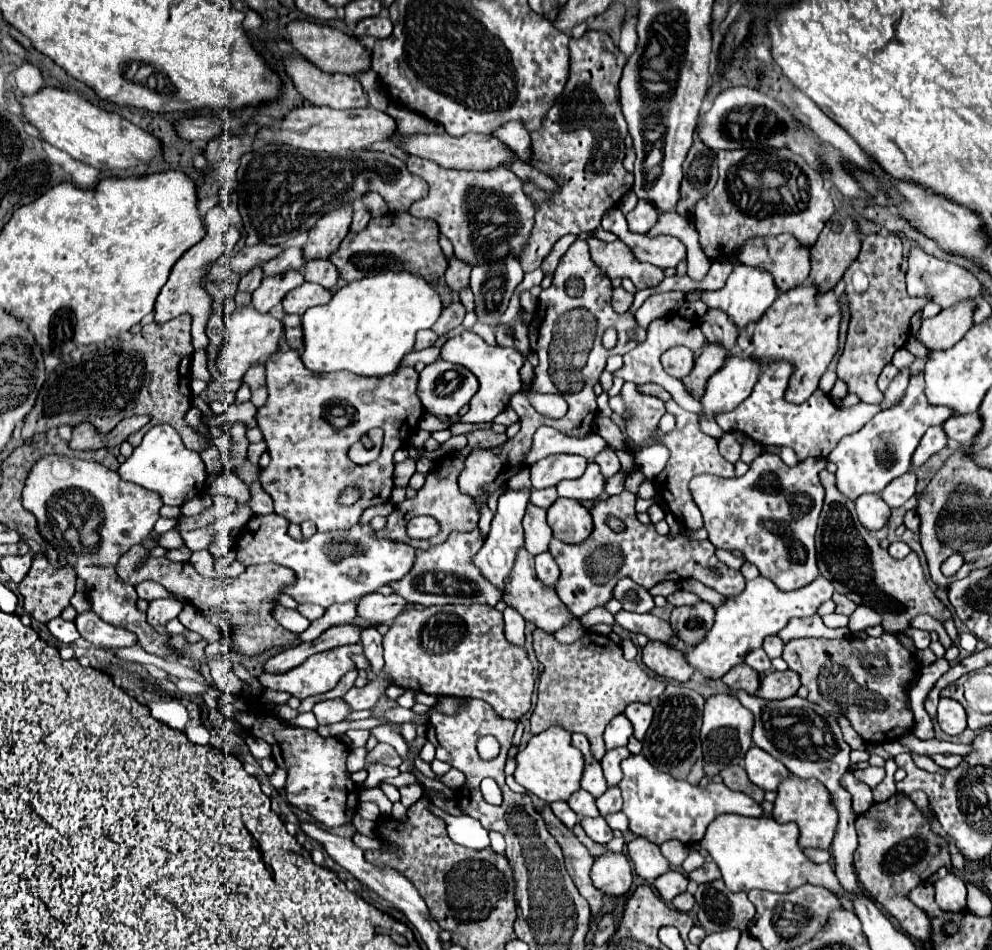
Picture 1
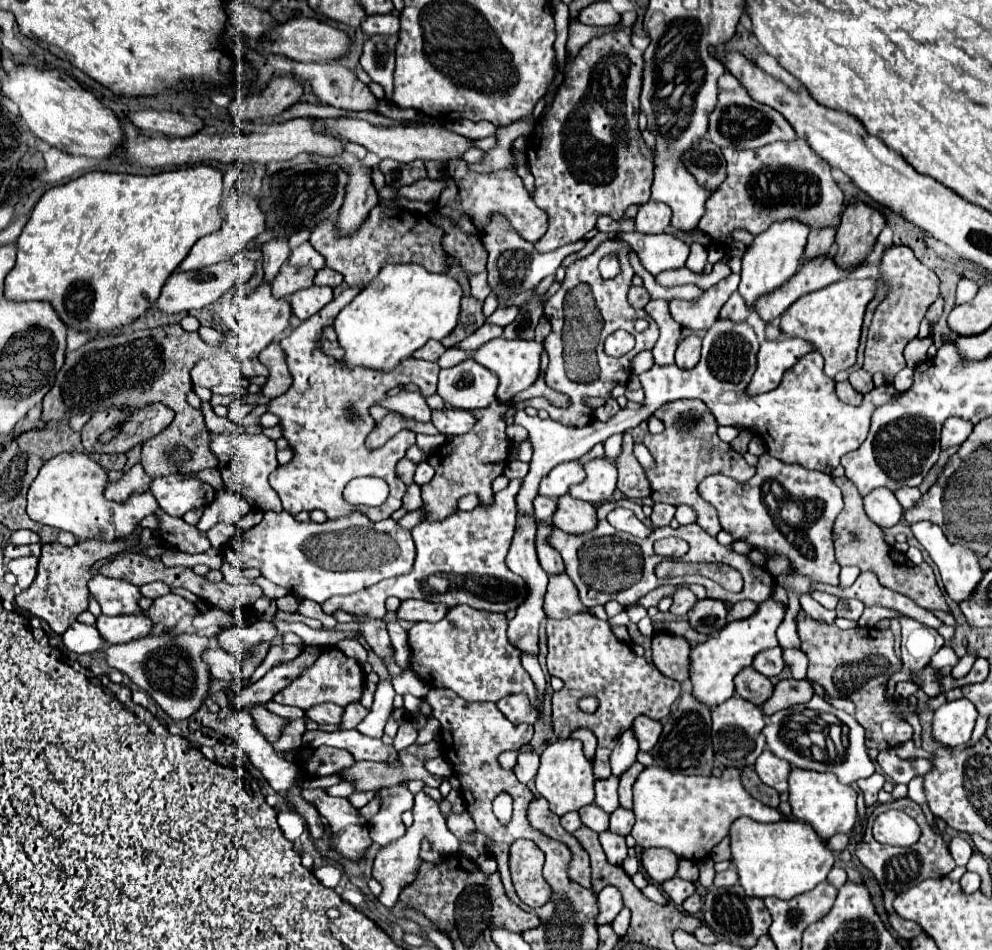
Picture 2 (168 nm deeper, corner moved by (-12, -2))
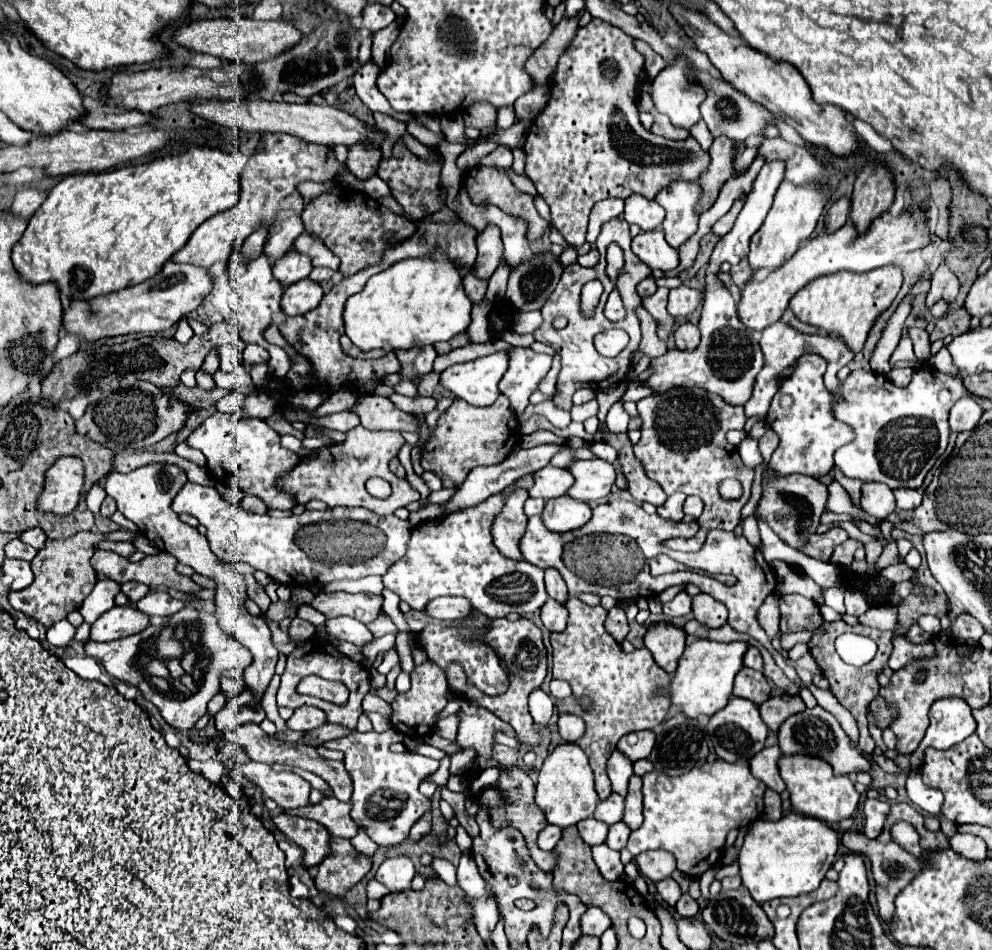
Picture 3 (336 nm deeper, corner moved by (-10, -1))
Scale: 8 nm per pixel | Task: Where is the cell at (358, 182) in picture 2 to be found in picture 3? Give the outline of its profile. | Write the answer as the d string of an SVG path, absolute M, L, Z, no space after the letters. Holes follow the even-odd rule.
M351 146L345 166L357 180L367 180L373 174L377 174L379 160L381 160L381 150L363 148L363 146Z

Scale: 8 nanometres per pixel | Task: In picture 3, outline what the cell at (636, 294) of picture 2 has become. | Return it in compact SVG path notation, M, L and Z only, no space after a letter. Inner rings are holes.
M649 276L649 278L645 278L645 280L641 280L641 282L637 284L637 294L639 294L641 298L647 298L647 296L655 294L655 290L657 290L657 284L655 284L655 278L653 278L653 276Z

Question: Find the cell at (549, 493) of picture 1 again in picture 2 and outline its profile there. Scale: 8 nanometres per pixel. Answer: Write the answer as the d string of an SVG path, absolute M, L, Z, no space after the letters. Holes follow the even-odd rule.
M535 497L533 507L535 507L535 519L539 519L539 521L551 521L551 515L555 513L555 507L557 507L557 499Z

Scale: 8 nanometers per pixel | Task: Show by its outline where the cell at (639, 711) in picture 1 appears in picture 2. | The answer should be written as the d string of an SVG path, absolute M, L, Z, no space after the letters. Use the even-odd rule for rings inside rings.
M639 717L633 723L633 733L635 733L635 739L639 741L639 749L651 751L661 735L661 723L655 723L653 719L647 719L647 717Z

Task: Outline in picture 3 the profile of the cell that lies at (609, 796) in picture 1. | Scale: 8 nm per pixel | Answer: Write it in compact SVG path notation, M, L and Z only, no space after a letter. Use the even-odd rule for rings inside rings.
M617 822L617 824L609 826L609 834L607 834L605 844L607 844L607 846L611 846L613 850L621 850L621 848L627 844L629 832L631 832L631 830L629 830L623 822Z

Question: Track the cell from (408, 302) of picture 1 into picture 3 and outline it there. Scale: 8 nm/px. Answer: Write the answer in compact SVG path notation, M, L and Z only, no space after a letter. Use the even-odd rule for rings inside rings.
M437 252L433 258L407 258L395 262L387 270L371 276L365 288L347 300L343 320L345 334L363 352L375 348L409 350L413 346L427 346L439 340L451 340L455 334L467 330L467 326L471 324L471 300L465 296L463 280L457 266L449 260L447 254Z

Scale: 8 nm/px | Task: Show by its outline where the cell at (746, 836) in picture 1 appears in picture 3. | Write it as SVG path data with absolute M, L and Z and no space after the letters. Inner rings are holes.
M789 812L781 820L755 820L745 834L743 848L739 852L741 880L743 886L751 892L755 902L763 904L771 898L799 896L819 888L819 882L825 878L825 872L835 862L839 836L827 824L815 818L807 818L795 812Z

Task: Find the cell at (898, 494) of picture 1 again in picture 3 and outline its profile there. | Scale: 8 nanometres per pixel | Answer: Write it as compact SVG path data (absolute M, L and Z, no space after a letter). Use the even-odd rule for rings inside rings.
M897 488L895 498L897 498L897 508L901 510L913 510L921 504L921 494L913 488Z

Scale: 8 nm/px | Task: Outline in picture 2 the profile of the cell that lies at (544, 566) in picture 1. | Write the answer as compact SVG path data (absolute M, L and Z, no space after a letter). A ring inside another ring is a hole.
M567 573L549 577L543 609L549 619L569 619L571 615L577 615L579 611L587 611L583 609L583 603L579 601L575 585L571 583L571 579L567 579Z

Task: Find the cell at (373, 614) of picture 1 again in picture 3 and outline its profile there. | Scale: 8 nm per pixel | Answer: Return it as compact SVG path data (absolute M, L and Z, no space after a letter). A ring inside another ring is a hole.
M435 598L433 602L429 602L429 606L425 606L427 616L437 618L437 620L459 620L471 614L471 604L465 598Z

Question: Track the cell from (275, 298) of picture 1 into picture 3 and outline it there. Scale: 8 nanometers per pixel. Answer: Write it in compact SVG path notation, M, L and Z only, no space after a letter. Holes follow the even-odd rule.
M293 248L289 250L289 254L285 254L285 258L277 260L273 266L273 276L281 282L283 288L291 286L293 282L299 282L303 278L309 276L309 272L313 270L309 258L305 258L303 254L297 254Z

